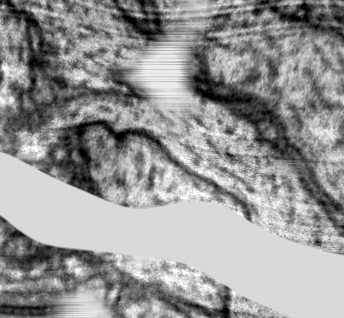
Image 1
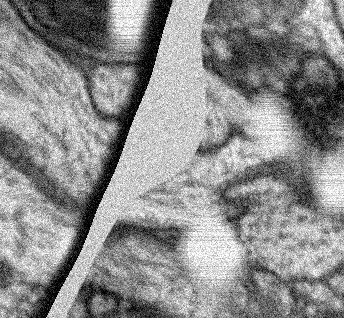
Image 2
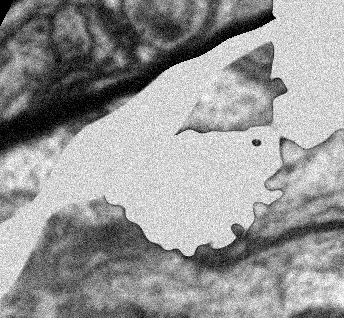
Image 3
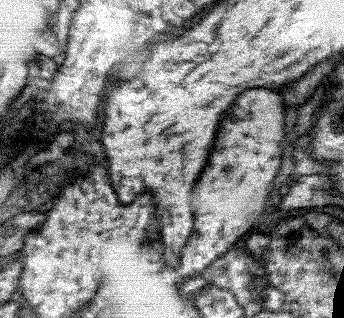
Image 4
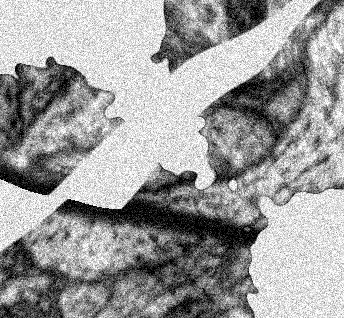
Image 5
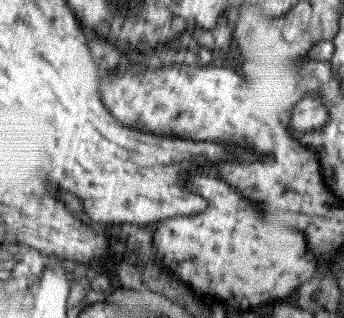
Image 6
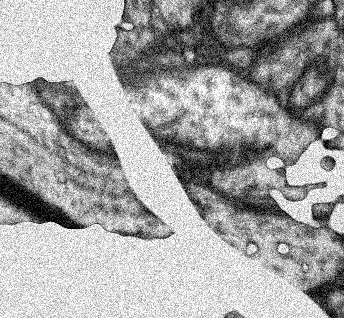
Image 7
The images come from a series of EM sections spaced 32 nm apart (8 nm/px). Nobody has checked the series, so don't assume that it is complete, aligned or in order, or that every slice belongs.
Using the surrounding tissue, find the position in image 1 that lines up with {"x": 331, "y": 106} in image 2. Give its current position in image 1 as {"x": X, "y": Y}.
{"x": 20, "y": 141}

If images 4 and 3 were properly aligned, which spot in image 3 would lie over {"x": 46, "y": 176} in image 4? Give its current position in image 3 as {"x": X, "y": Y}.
{"x": 86, "y": 261}

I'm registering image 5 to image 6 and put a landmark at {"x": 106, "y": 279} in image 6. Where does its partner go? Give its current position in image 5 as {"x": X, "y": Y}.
{"x": 242, "y": 279}

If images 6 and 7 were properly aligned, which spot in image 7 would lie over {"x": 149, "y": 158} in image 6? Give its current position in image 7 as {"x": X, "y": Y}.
{"x": 121, "y": 184}

